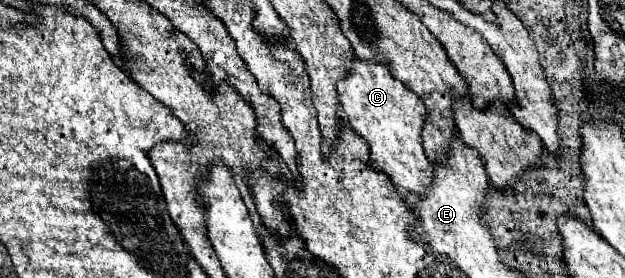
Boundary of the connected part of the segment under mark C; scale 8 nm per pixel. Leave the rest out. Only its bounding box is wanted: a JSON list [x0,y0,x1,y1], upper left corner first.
[337,58,433,196]

